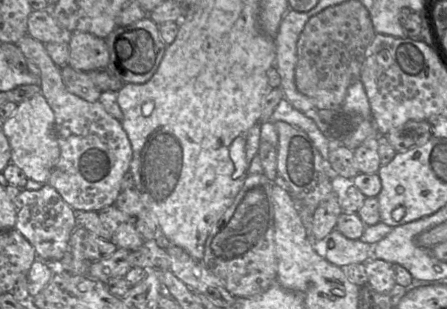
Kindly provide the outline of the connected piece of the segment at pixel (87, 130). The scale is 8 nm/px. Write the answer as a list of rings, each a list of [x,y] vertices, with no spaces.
[[[25,35],[17,46],[27,60],[34,62],[40,69],[39,86],[55,116],[55,136],[60,148],[60,156],[52,169],[48,182],[74,210],[96,211],[114,205],[121,190],[124,174],[129,171],[132,160],[132,147],[121,122],[110,115],[97,100],[88,102],[71,93],[64,84],[61,67],[57,66],[46,51],[45,44]]]

